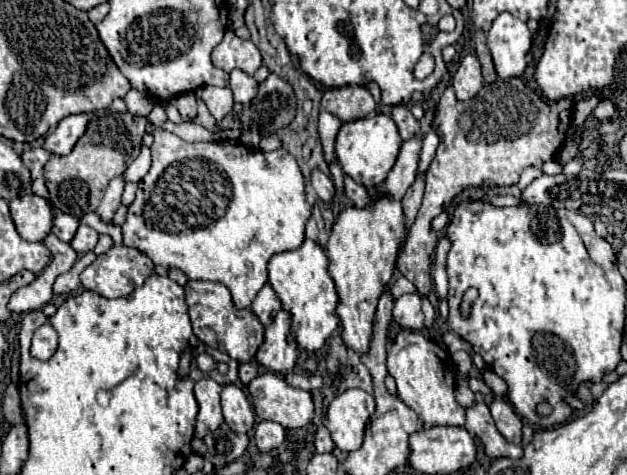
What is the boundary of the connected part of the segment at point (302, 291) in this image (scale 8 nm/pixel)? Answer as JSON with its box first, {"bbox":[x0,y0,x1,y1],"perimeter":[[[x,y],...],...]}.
{"bbox":[268,237,340,351],"perimeter":[[[308,237],[298,249],[278,253],[268,263],[268,283],[278,293],[282,309],[286,309],[292,315],[292,333],[296,337],[298,347],[304,351],[320,349],[340,325],[340,317],[336,313],[340,297],[336,291],[336,283],[328,273],[328,263],[330,259],[320,247],[320,243]]]}

